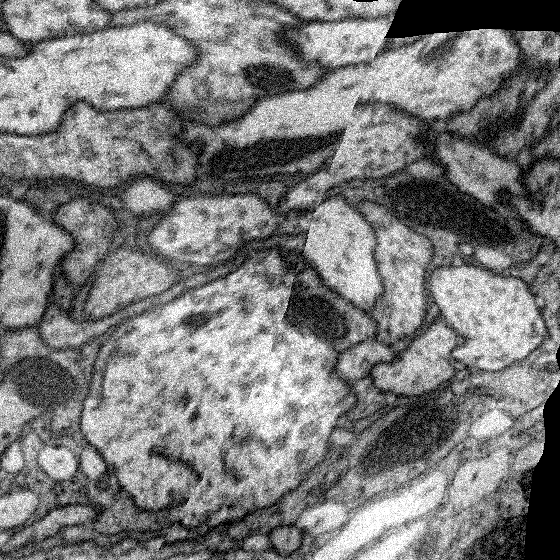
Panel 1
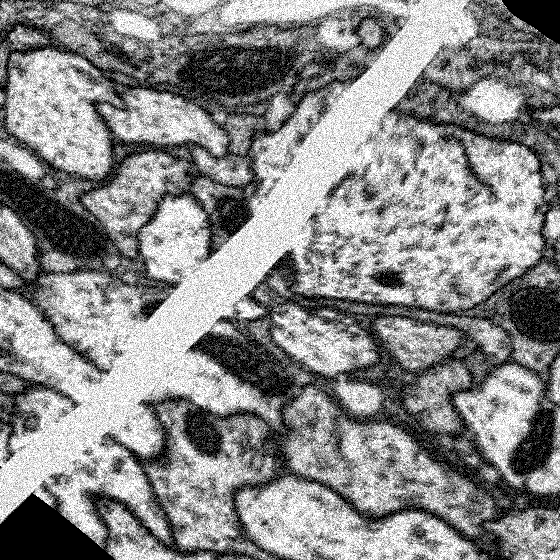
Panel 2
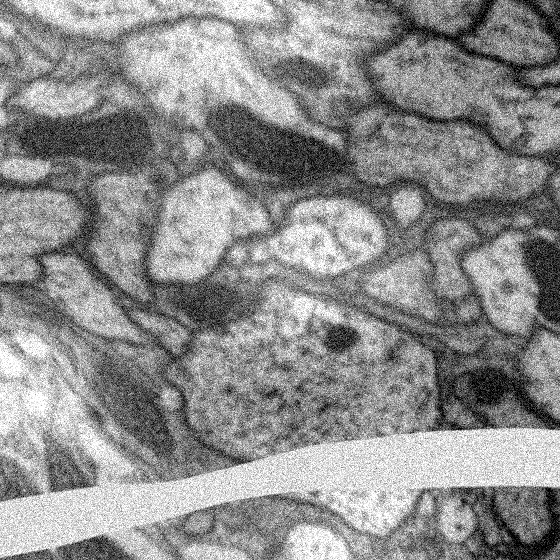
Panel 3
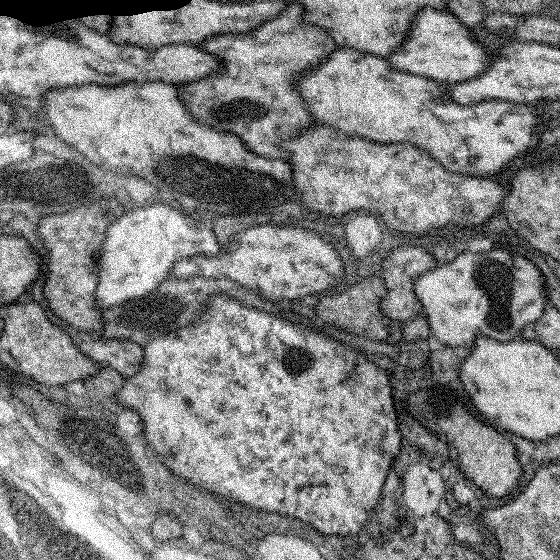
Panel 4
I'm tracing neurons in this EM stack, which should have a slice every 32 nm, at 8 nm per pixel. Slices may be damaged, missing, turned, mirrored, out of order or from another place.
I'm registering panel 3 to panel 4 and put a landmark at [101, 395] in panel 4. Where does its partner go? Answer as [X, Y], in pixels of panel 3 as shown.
[143, 364]

